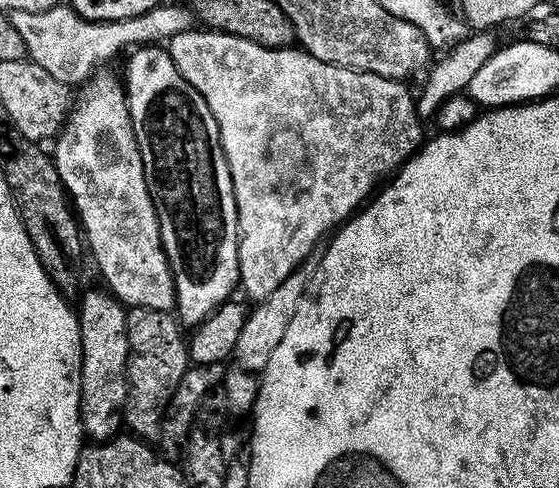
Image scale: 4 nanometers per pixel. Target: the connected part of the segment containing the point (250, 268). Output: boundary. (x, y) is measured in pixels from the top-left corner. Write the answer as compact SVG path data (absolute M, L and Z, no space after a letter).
M193 28L186 32L178 32L178 36L168 39L166 46L178 72L182 72L182 76L199 92L202 100L206 100L206 104L218 124L222 150L226 152L226 160L230 164L230 180L234 184L234 196L236 197L238 236L240 237L238 244L240 286L252 297L252 300L270 296L270 292L274 292L274 288L278 288L278 284L282 284L282 280L286 280L286 276L293 274L306 261L313 253L312 249L316 245L318 245L317 247L321 245L320 237L324 233L327 235L333 228L339 227L373 193L372 185L379 178L387 179L397 169L396 157L400 157L400 160L407 159L415 154L421 145L422 121L416 114L416 98L413 92L411 94L407 90L404 82L374 76L374 72L358 72L350 68L326 64L322 60L310 56L302 48L275 50L233 34L221 34L207 28Z

